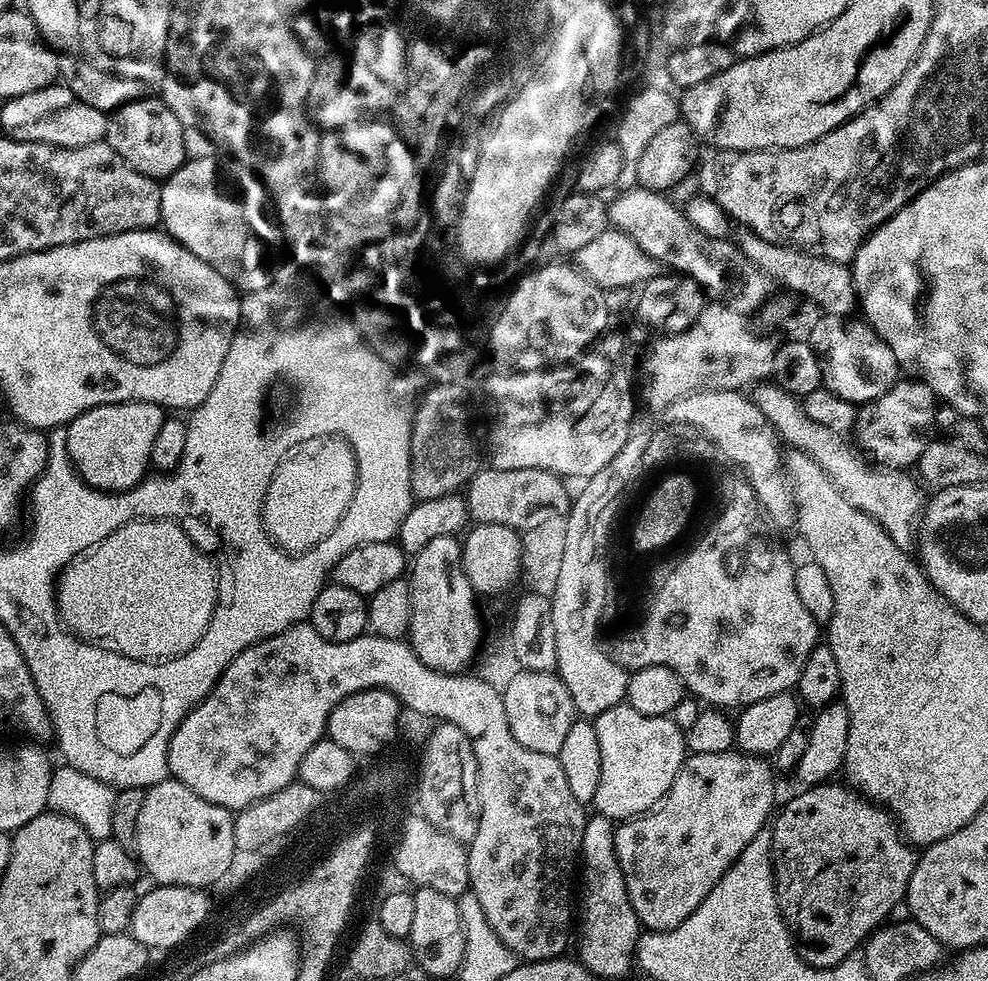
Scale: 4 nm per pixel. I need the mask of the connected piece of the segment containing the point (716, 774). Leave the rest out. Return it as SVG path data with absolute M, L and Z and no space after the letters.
M739 750L691 753L678 770L670 790L651 812L615 825L614 846L622 866L626 894L630 894L630 906L634 906L634 914L638 914L641 925L649 933L669 932L674 926L682 926L682 922L698 910L702 898L714 890L722 874L730 870L738 854L754 842L757 834L765 831L777 807L776 780L772 772L773 765L767 759L749 756Z

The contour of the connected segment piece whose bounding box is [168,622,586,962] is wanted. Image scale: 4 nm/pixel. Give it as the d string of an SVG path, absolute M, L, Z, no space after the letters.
M301 622L293 628L282 630L282 634L274 634L238 654L230 666L218 678L216 685L210 690L210 694L196 708L191 708L186 714L186 718L176 727L174 734L168 743L168 770L171 779L182 782L194 790L206 802L214 802L218 806L229 810L239 810L249 808L251 804L256 804L260 800L273 796L285 788L288 784L297 779L302 758L306 758L306 750L314 746L320 740L325 739L328 731L328 719L338 706L350 694L355 692L365 692L368 688L384 688L388 692L393 692L405 709L417 712L420 716L433 716L433 721L445 724L456 724L466 738L470 738L470 746L474 746L474 758L478 762L478 798L480 799L480 825L478 834L467 845L468 849L468 882L470 891L478 898L478 906L482 906L482 914L486 914L486 922L502 938L506 947L514 953L521 961L531 962L534 960L555 960L563 957L568 948L568 935L574 932L574 873L578 868L578 857L582 846L582 834L584 833L584 822L586 819L586 808L574 798L574 793L570 791L570 785L566 782L566 774L562 774L562 766L559 759L550 754L538 754L538 750L530 750L514 738L510 730L510 722L506 722L506 706L504 705L504 693L499 692L490 686L488 680L484 680L477 674L453 674L451 672L439 672L430 666L426 666L418 658L418 654L413 650L411 643L403 639L395 640L375 634L365 634L354 638L350 642L330 642L314 630L311 623Z

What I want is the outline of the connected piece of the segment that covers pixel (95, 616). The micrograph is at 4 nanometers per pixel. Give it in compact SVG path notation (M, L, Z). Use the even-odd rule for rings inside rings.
M132 520L128 524L122 525L118 530L114 530L114 534L107 536L95 548L73 558L60 573L56 585L56 610L60 614L63 627L79 639L103 642L119 652L121 656L128 656L132 660L168 662L192 649L198 642L198 638L202 638L202 634L206 634L206 626L210 626L212 611L218 605L217 565L211 555L200 550L188 532L184 533L184 527L183 523L175 520Z

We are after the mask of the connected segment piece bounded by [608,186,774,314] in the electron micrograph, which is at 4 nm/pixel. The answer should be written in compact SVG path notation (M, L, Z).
M632 186L629 192L608 204L608 219L611 227L634 238L634 242L665 269L698 282L715 303L745 314L759 313L769 303L768 291L773 290L774 284L768 276L762 274L750 258L743 256L731 239L710 238L702 234L702 230L694 230L694 226L686 222L683 211L671 204L665 193Z

